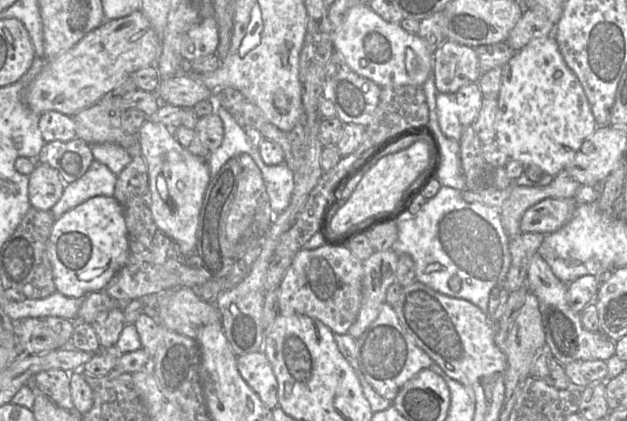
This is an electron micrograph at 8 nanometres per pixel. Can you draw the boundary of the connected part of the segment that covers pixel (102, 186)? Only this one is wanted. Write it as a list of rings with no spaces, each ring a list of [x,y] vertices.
[[[96,161],[91,163],[86,173],[78,180],[65,184],[60,200],[52,208],[55,219],[69,210],[96,196],[113,196],[117,175],[106,165]]]

